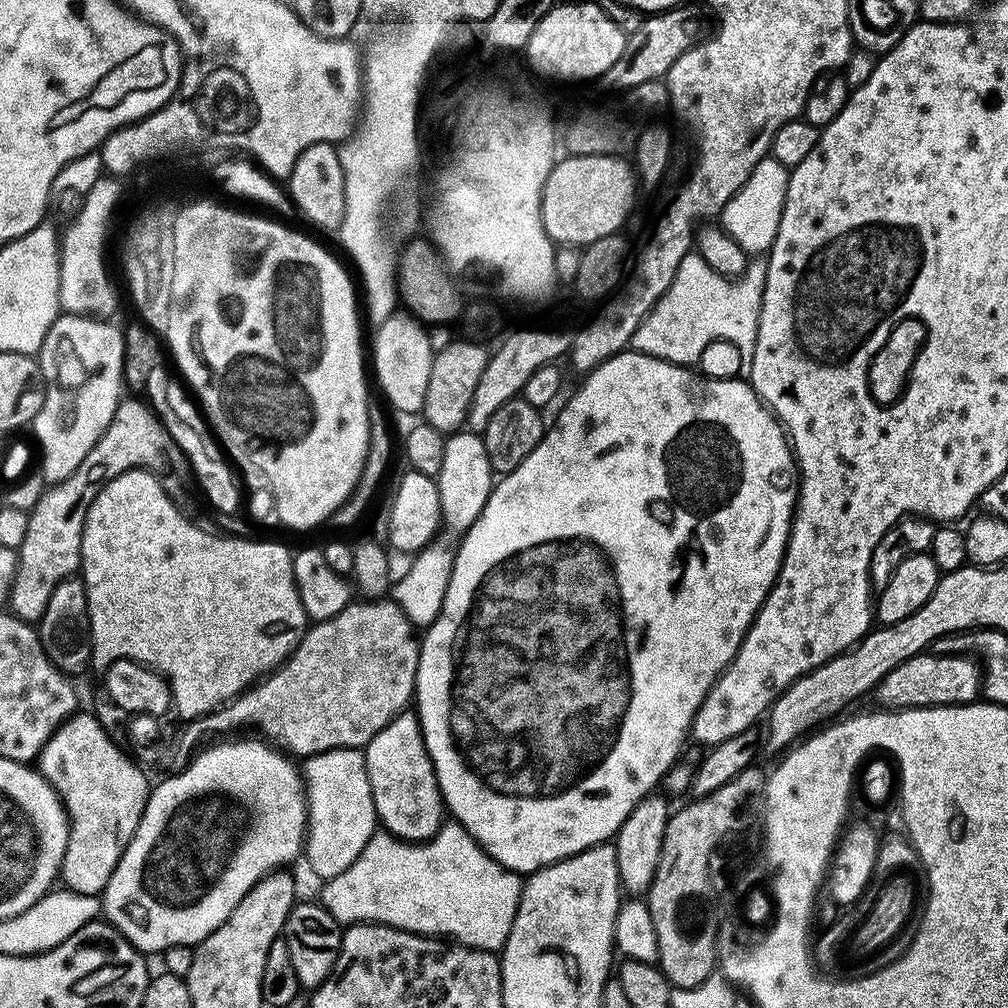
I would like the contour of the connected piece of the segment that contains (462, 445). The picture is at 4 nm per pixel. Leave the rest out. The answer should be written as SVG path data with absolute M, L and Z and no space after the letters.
M469 430L453 432L445 439L442 470L436 480L442 502L442 524L445 529L463 534L482 514L494 487L494 473L487 457L483 435Z

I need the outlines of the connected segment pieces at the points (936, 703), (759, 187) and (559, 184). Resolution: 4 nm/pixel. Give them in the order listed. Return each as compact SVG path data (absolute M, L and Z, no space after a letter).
M931 650L906 658L874 689L877 705L888 710L897 708L941 708L951 704L970 704L982 692L982 668L968 654L937 654Z
M770 154L750 170L750 178L726 202L722 213L722 227L725 232L742 246L742 250L749 254L767 253L778 234L778 224L782 222L782 210L786 202L789 169L780 165Z
M623 155L619 156L569 156L557 159L556 165L550 170L550 178L546 178L546 186L542 192L542 220L545 222L546 234L552 241L560 246L583 246L590 242L598 242L598 238L615 236L621 231L620 228L628 220L628 215L636 208L636 188L638 181L636 178L636 169L627 159L624 161Z

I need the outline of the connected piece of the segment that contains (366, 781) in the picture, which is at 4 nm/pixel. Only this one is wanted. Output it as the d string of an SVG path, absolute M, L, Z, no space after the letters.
M335 748L317 756L309 756L302 764L302 779L304 798L308 805L308 826L302 849L303 859L308 859L313 874L320 876L321 881L338 878L342 870L350 870L350 866L354 866L354 858L362 854L366 842L370 842L372 835L378 831L376 807L370 790L370 778L366 774L364 753L358 748Z

